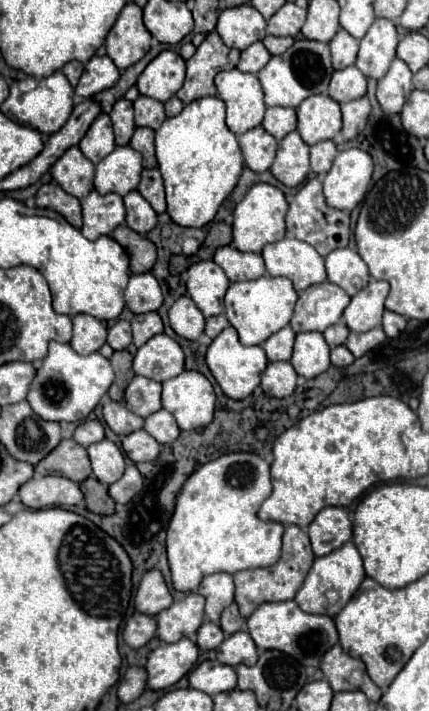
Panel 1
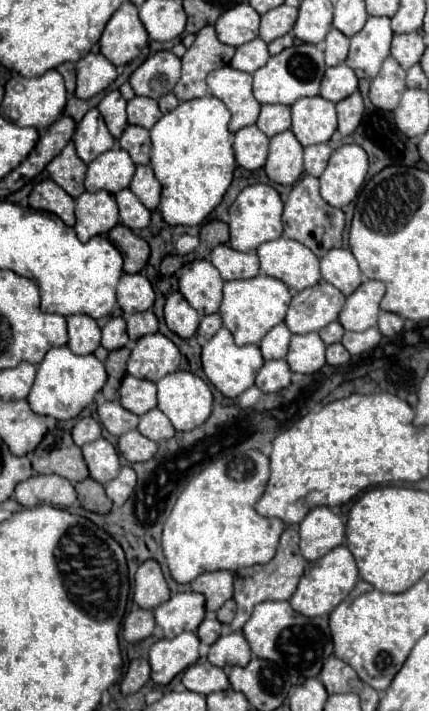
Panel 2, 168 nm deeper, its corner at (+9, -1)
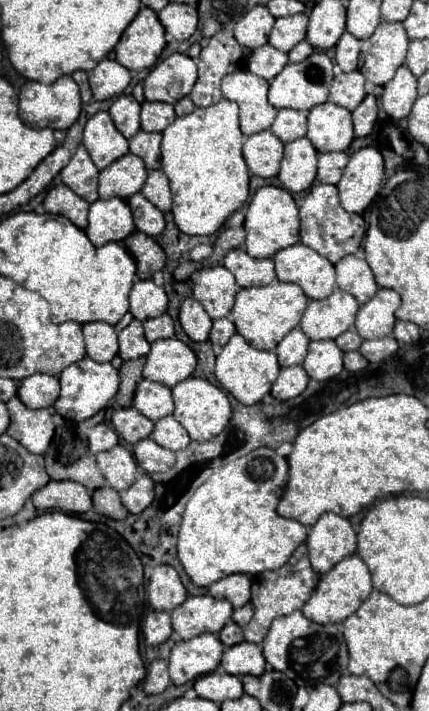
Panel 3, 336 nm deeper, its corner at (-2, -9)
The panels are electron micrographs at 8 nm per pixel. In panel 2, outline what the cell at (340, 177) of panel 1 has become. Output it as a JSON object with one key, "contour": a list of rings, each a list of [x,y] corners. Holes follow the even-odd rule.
{"contour":[[[357,143],[341,145],[333,151],[323,175],[319,177],[321,197],[331,207],[349,205],[365,181],[367,169],[367,153]]]}

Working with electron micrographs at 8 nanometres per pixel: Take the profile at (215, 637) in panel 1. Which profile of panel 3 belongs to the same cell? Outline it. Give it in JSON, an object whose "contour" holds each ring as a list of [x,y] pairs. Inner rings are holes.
{"contour":[[[228,621],[228,623],[224,625],[224,629],[218,633],[218,639],[220,639],[226,647],[244,641],[244,637],[242,637],[242,629],[240,629],[236,623],[232,623],[232,621]]]}

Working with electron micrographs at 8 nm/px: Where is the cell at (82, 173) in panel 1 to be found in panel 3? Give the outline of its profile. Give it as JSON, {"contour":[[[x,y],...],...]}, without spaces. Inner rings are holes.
{"contour":[[[84,145],[78,147],[78,151],[72,155],[72,161],[60,171],[60,179],[84,201],[92,203],[98,199],[98,169],[92,163],[88,151]]]}

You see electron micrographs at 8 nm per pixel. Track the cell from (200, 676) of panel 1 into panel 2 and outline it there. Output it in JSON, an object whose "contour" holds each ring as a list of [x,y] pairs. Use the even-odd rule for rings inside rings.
{"contour":[[[195,663],[183,673],[183,685],[199,695],[209,695],[229,689],[229,679],[221,667],[209,663]]]}

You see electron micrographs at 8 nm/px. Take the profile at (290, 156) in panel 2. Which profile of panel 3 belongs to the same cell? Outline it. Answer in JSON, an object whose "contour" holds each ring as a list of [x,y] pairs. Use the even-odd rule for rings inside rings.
{"contour":[[[298,137],[284,145],[284,159],[280,167],[280,181],[288,191],[304,191],[316,181],[316,149],[308,137]]]}

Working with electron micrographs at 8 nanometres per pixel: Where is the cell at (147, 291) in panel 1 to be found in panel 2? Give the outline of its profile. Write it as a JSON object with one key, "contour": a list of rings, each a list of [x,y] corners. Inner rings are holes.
{"contour":[[[123,273],[121,275],[119,285],[117,285],[117,303],[125,315],[131,315],[137,311],[147,311],[147,309],[151,309],[153,301],[155,301],[155,293],[145,275],[141,275],[141,273],[135,273],[135,275]]]}

